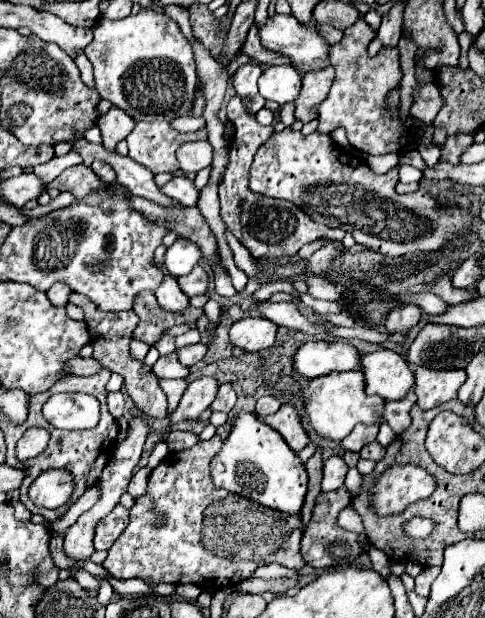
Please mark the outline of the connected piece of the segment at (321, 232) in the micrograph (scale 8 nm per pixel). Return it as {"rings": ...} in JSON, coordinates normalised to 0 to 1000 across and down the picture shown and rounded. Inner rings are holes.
{"rings":[[[480,155],[468,168],[468,191],[485,207],[485,217],[472,227],[472,262],[460,282],[460,291],[452,298],[452,324],[456,324],[456,353],[468,366],[468,372],[518,408],[522,417],[534,421],[575,421],[575,414],[608,414],[625,395],[637,395],[658,385],[687,385],[707,388],[715,379],[703,369],[674,369],[670,362],[645,359],[621,337],[592,324],[567,324],[555,317],[534,317],[509,304],[513,291],[513,272],[522,262],[526,246],[538,233],[546,233],[567,207],[563,204],[538,204],[509,175],[501,175],[501,165],[493,155]]]}

